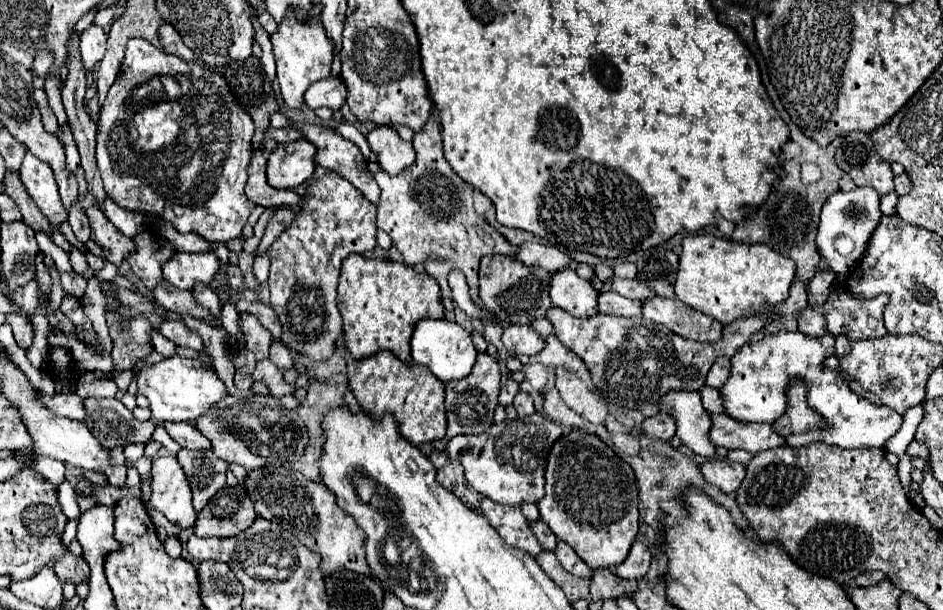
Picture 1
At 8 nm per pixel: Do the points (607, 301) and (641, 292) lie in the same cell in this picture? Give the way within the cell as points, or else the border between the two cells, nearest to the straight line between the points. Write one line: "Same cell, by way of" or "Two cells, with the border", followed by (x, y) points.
Two cells, with the border (612, 290), (614, 292), (617, 292), (619, 295), (625, 296), (626, 298), (641, 301)

